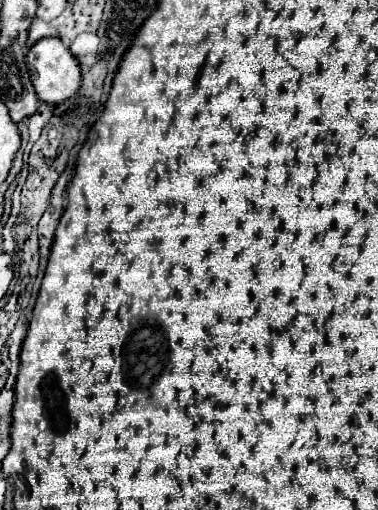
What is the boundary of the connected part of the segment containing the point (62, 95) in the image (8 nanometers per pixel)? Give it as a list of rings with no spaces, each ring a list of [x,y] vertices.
[[[60,38],[38,40],[26,56],[26,66],[28,66],[30,80],[34,84],[38,98],[46,104],[62,104],[64,100],[72,98],[80,88],[80,82],[82,82],[80,80],[80,66],[78,66],[76,58],[70,54],[68,46],[64,46]]]

